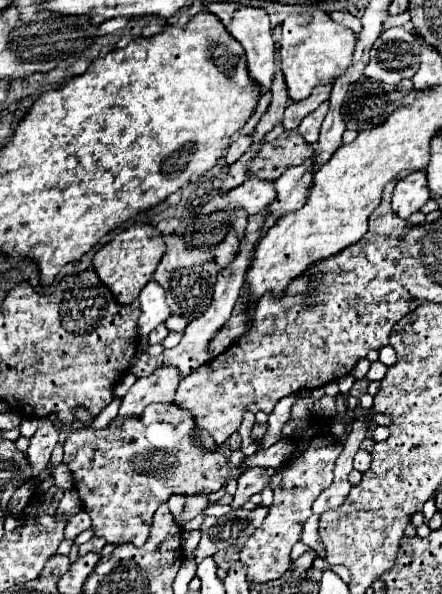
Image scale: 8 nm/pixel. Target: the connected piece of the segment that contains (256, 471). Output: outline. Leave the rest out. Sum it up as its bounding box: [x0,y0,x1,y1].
[232,468,274,510]

